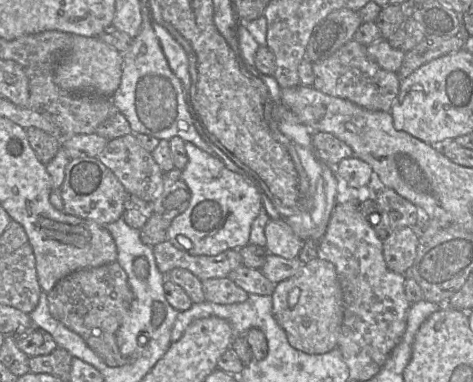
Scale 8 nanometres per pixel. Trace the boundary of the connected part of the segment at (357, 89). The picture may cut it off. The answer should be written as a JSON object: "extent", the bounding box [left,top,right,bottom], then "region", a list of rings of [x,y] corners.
{"extent":[312,39,400,112],"region":[[[352,39],[324,61],[312,63],[315,75],[313,88],[333,97],[349,100],[371,111],[390,112],[400,88],[396,72],[382,69],[370,60],[366,47]]]}

